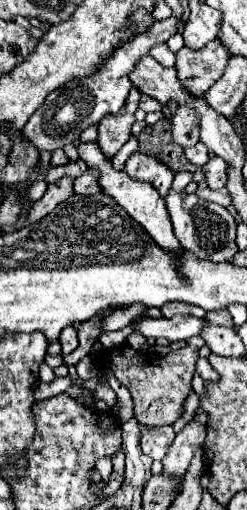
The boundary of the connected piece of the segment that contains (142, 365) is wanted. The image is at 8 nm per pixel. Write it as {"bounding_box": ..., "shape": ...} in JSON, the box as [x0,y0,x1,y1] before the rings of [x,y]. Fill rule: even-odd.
{"bounding_box":[105,346,199,426],"shape":[[[121,346],[105,352],[105,362],[109,362],[117,380],[125,384],[127,390],[131,392],[137,422],[147,426],[173,424],[183,414],[183,404],[187,396],[193,392],[191,380],[195,374],[197,358],[199,354],[189,346],[169,352],[167,356],[143,356],[143,352],[135,352],[129,346]]]}

